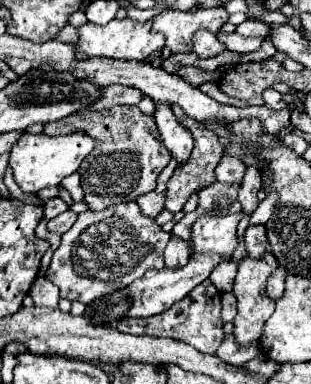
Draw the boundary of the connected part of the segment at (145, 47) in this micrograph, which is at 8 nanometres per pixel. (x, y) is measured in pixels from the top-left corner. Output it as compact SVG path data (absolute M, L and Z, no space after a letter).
M114 19L104 27L84 23L78 27L78 41L72 43L76 49L76 57L108 57L108 59L136 59L142 61L150 57L154 51L160 51L164 47L164 37L160 33L150 33L150 23L138 23L132 19Z

